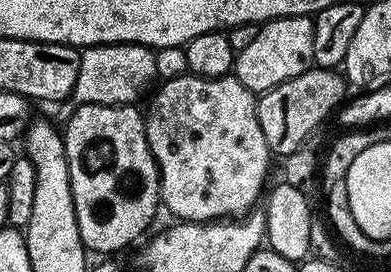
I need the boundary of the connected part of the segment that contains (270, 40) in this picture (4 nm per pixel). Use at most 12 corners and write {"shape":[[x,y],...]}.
{"shape":[[313,19],[265,21],[234,58],[261,94],[314,64]]}

